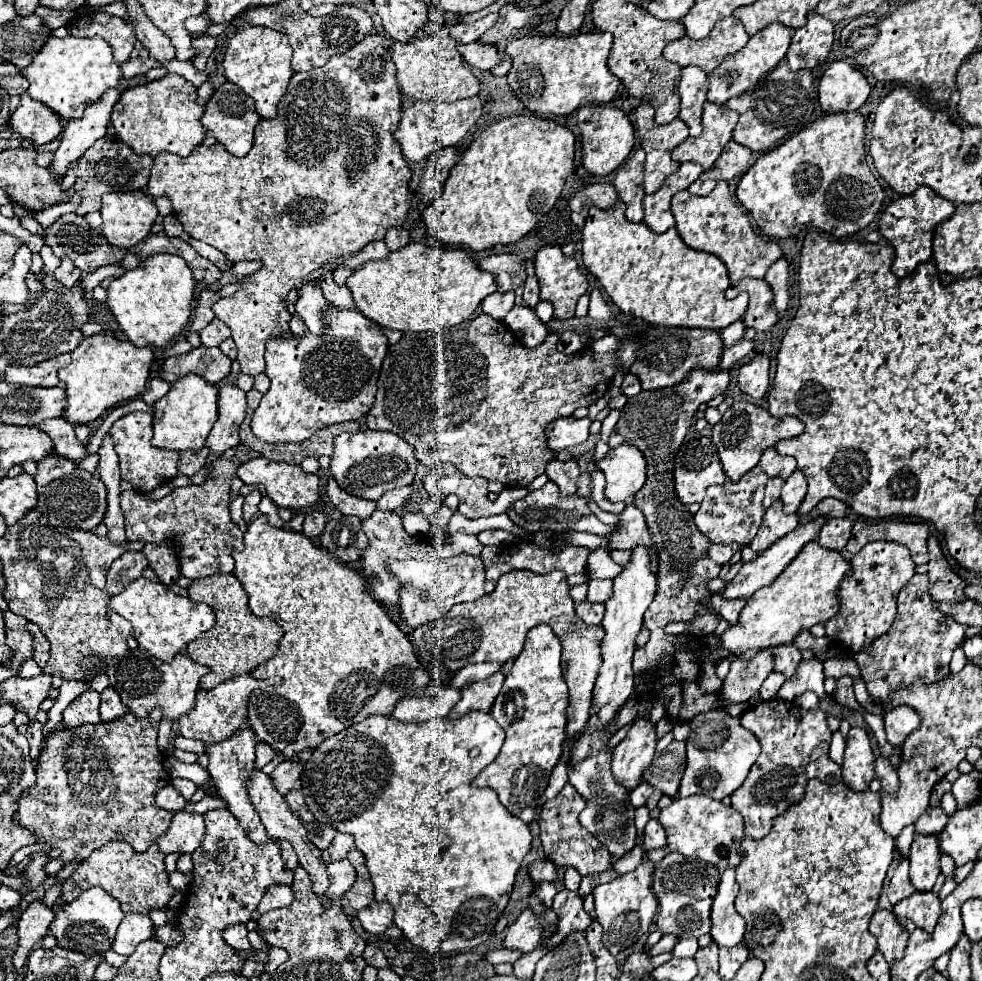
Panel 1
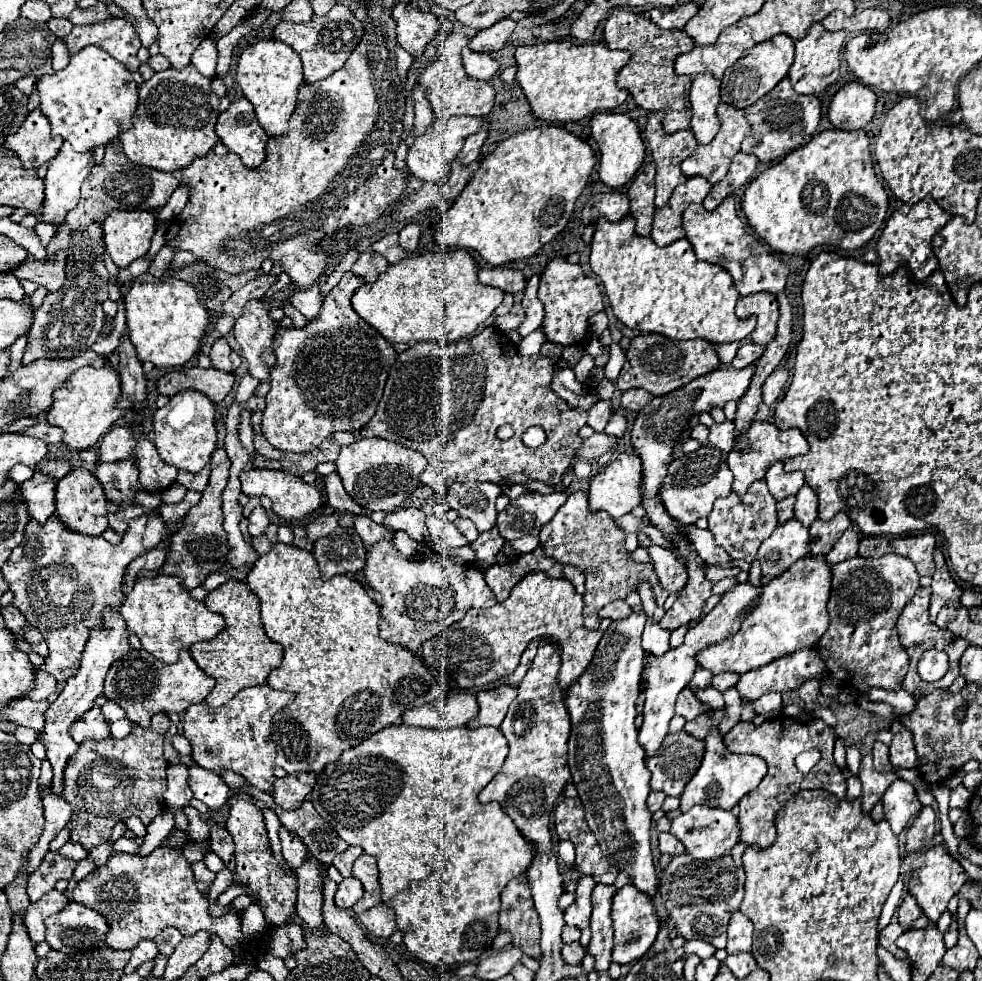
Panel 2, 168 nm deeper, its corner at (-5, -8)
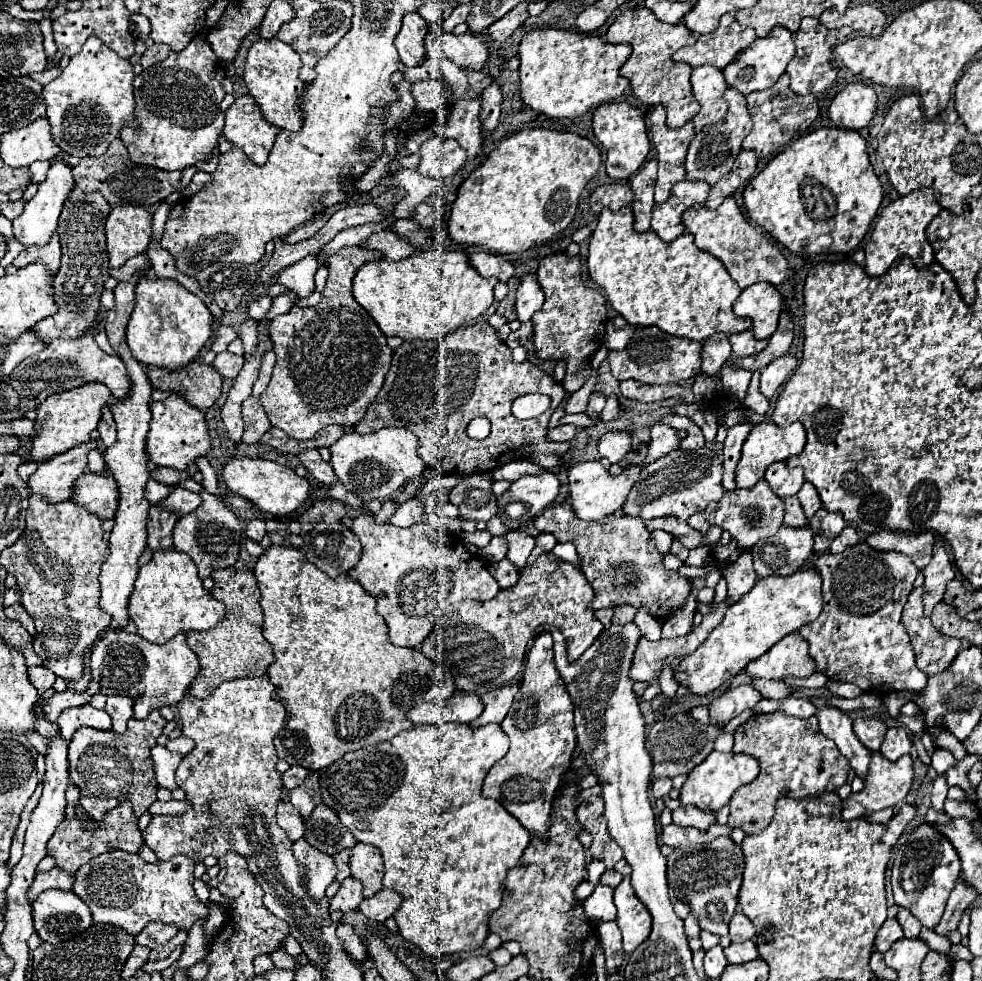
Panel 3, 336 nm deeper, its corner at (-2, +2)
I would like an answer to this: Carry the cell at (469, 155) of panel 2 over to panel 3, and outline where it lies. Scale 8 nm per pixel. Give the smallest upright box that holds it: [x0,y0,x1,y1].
[481,82,501,132]

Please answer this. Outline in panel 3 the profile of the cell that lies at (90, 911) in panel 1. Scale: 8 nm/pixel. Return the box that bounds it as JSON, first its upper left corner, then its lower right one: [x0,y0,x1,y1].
[31,890,93,944]

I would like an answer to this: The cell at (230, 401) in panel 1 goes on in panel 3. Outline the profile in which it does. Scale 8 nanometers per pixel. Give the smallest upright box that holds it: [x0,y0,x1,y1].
[173,490,241,578]

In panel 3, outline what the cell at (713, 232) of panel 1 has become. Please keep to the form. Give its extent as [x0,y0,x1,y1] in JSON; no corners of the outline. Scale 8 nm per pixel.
[683,196,785,290]

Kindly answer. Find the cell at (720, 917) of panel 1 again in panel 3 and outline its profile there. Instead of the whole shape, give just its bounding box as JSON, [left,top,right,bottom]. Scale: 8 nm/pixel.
[729,910,755,942]

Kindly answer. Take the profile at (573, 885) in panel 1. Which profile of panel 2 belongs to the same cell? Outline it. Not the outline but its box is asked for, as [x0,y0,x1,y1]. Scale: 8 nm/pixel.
[564,876,596,948]

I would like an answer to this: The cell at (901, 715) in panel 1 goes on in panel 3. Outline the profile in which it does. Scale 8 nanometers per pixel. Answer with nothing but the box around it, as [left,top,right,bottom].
[879,726,911,762]

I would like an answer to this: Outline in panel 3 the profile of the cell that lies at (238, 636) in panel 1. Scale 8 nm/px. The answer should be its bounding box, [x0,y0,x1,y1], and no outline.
[187,568,273,698]

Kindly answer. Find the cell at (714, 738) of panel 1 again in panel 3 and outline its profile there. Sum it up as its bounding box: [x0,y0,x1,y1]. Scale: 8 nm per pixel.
[681,750,759,812]

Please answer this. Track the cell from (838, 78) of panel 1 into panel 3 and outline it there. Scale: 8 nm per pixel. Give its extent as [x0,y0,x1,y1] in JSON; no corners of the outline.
[829,82,877,130]

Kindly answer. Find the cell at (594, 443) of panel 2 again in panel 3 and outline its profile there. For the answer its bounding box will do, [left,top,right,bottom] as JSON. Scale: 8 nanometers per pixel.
[599,432,633,464]

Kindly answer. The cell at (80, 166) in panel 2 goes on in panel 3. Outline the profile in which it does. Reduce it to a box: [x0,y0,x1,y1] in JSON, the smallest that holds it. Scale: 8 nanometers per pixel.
[13,162,75,248]

